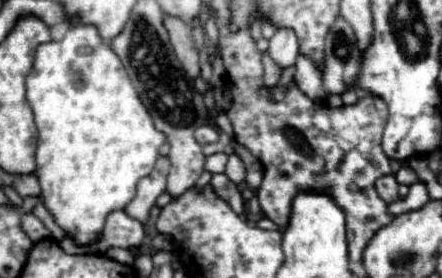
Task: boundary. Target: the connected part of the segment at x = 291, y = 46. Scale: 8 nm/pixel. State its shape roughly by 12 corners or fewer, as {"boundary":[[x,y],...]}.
{"boundary":[[281,27],[269,39],[269,55],[285,69],[299,55],[293,29]]}

